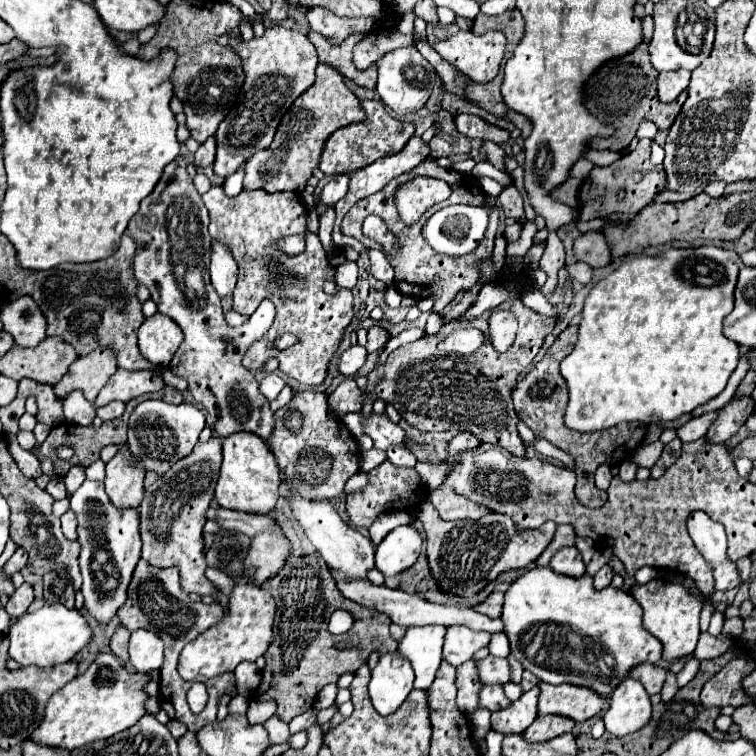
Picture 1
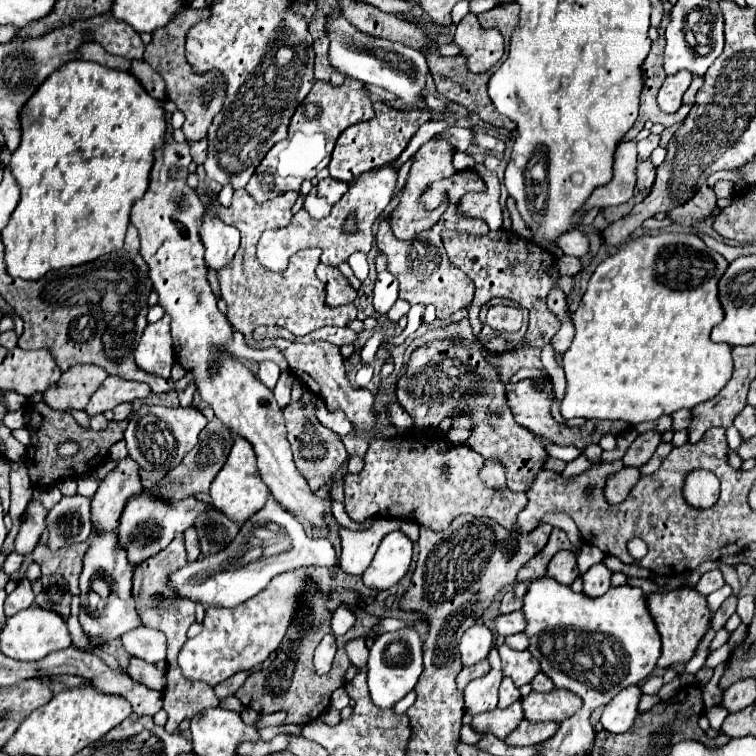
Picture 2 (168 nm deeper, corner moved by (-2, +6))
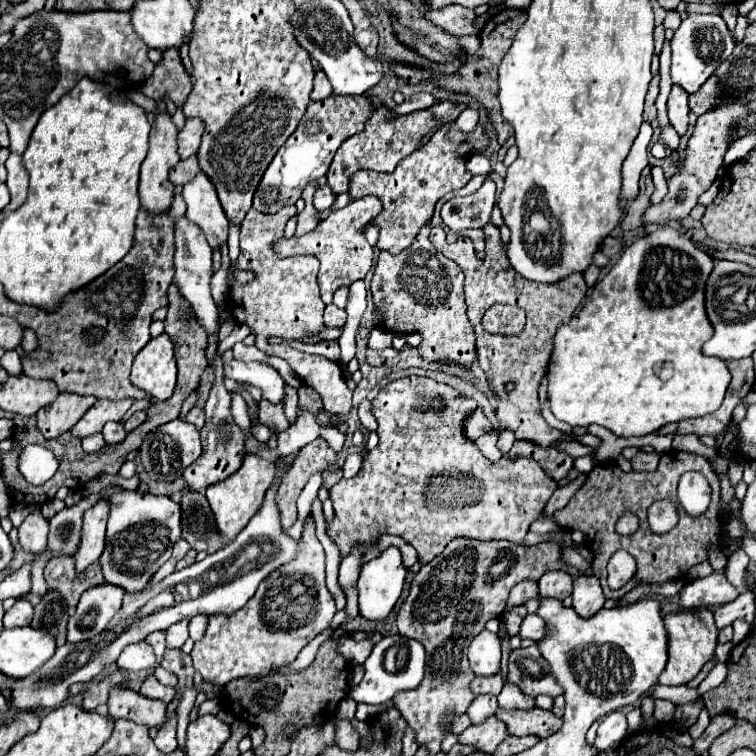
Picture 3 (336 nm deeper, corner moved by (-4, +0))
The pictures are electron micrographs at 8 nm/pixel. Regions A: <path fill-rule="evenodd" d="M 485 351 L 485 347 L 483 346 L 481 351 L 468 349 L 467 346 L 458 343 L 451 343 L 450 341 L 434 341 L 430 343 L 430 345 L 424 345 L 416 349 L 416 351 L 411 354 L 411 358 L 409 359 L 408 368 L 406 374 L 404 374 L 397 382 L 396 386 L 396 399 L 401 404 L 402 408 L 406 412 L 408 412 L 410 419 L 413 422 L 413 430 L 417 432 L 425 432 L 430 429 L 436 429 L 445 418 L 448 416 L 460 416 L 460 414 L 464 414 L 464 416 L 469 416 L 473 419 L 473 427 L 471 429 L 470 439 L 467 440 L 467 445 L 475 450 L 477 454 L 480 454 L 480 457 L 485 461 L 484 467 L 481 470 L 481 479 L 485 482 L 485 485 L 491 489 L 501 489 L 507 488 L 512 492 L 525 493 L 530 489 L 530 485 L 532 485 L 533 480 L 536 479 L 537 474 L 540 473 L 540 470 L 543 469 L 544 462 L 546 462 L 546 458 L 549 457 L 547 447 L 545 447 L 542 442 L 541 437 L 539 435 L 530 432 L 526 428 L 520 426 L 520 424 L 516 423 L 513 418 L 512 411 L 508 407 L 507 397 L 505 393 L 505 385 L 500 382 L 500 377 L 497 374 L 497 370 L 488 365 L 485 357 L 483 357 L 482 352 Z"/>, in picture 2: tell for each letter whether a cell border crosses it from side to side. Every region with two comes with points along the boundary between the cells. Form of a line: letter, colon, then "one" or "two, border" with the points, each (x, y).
A: two, border (485, 461), (498, 461), (504, 467), (506, 487)

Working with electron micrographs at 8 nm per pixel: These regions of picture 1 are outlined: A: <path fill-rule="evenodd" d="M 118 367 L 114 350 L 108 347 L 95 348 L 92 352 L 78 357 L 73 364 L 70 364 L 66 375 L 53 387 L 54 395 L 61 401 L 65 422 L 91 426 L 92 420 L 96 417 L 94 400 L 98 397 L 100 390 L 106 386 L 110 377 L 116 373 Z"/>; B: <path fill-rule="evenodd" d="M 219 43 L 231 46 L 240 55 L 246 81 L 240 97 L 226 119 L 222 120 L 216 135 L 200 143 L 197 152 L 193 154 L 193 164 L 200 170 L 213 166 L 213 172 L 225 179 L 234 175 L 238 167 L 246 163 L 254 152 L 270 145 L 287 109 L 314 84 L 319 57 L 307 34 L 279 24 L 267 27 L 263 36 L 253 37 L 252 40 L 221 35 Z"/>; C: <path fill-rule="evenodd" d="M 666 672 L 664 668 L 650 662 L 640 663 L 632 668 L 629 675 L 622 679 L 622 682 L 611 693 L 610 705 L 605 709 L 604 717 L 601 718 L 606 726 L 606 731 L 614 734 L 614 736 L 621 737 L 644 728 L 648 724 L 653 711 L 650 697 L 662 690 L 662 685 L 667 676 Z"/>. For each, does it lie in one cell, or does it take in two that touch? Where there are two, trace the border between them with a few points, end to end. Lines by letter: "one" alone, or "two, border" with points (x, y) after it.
A: two, border (60, 400), (69, 391), (78, 388), (89, 401), (93, 402)
B: two, border (215, 135), (216, 152), (213, 165)
C: two, border (628, 676), (637, 679), (650, 696)

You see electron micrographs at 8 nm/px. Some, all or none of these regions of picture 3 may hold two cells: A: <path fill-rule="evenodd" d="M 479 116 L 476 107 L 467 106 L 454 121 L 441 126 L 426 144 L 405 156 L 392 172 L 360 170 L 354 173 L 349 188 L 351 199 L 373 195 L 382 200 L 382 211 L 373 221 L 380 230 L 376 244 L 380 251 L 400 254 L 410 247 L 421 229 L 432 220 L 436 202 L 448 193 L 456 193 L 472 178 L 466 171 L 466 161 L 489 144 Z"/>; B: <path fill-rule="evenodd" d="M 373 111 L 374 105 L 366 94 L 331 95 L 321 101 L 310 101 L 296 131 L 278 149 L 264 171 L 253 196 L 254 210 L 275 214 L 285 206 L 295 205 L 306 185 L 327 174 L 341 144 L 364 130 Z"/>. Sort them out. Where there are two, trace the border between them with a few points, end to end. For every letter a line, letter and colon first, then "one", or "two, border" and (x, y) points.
A: two, border (454, 121), (466, 133), (474, 129), (478, 122)
B: one

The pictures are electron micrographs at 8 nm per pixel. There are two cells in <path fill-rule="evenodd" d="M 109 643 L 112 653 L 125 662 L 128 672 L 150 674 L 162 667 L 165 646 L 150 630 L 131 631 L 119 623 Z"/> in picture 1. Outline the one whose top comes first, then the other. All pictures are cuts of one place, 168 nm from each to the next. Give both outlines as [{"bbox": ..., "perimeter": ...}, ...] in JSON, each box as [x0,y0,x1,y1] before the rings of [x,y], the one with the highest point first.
[{"bbox":[109,623,135,673],"perimeter":[[[119,623],[111,637],[109,645],[112,653],[116,655],[117,658],[120,658],[123,662],[125,662],[128,672],[135,673],[129,663],[128,647],[130,635],[131,630],[124,627],[122,623]]]},{"bbox":[128,630,164,674],"perimeter":[[[150,630],[131,631],[128,647],[129,663],[135,673],[150,674],[162,667],[164,643]]]}]

